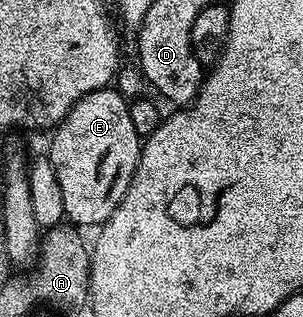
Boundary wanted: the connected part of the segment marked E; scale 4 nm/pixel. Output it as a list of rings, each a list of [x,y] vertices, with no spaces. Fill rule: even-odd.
[[[115,86],[93,90],[50,133],[49,159],[61,185],[64,217],[72,225],[101,226],[125,198],[139,161],[141,137],[129,118],[129,100]]]

